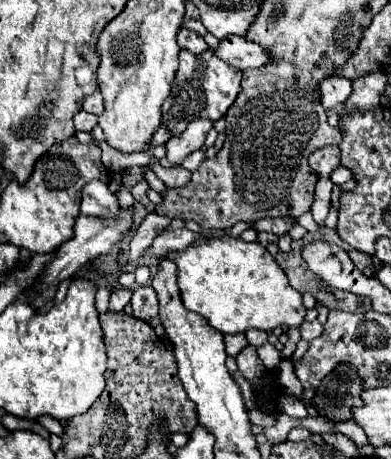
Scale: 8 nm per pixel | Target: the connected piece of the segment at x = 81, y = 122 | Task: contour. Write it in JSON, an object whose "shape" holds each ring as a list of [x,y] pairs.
{"shape":[[[78,110],[78,112],[74,114],[74,126],[76,126],[76,130],[86,130],[86,132],[90,132],[96,124],[98,124],[98,116],[94,116],[94,114],[86,112],[86,110]]]}

